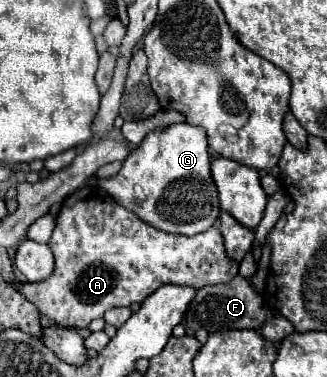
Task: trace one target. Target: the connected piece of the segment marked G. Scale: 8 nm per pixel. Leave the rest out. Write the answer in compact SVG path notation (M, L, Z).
M172 123L164 129L150 131L144 141L122 161L122 169L118 175L108 179L98 179L98 185L106 189L120 205L136 213L142 221L166 231L166 233L180 233L180 235L196 235L210 229L218 215L218 189L214 185L210 173L210 155L208 155L208 141L206 131L202 127L190 123Z

